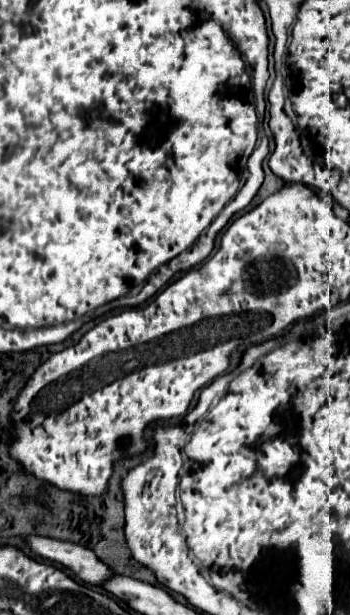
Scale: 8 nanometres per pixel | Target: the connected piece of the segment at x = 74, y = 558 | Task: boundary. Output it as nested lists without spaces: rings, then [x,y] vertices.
[[[27,536],[23,540],[37,556],[67,566],[87,584],[99,586],[107,576],[111,576],[109,566],[105,566],[89,548],[55,538],[43,538],[43,536]]]

